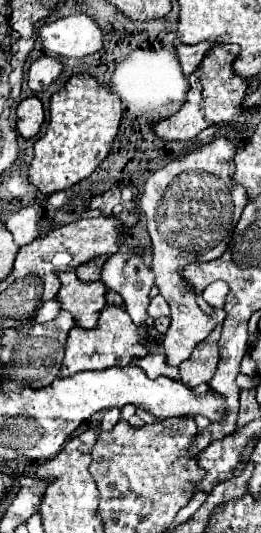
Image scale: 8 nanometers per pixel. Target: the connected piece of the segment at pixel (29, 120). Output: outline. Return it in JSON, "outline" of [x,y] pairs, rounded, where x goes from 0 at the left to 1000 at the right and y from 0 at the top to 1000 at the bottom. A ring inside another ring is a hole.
{"outline":[[[119,180],[65,199],[65,248],[88,259],[126,259],[165,233],[165,199],[149,184]]]}

